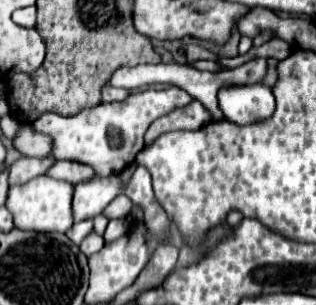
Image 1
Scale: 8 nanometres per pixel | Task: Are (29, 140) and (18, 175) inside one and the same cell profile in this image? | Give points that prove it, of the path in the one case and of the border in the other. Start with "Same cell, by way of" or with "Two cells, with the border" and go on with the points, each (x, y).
Two cells, with the border (21, 157), (27, 156), (39, 159), (54, 158)

